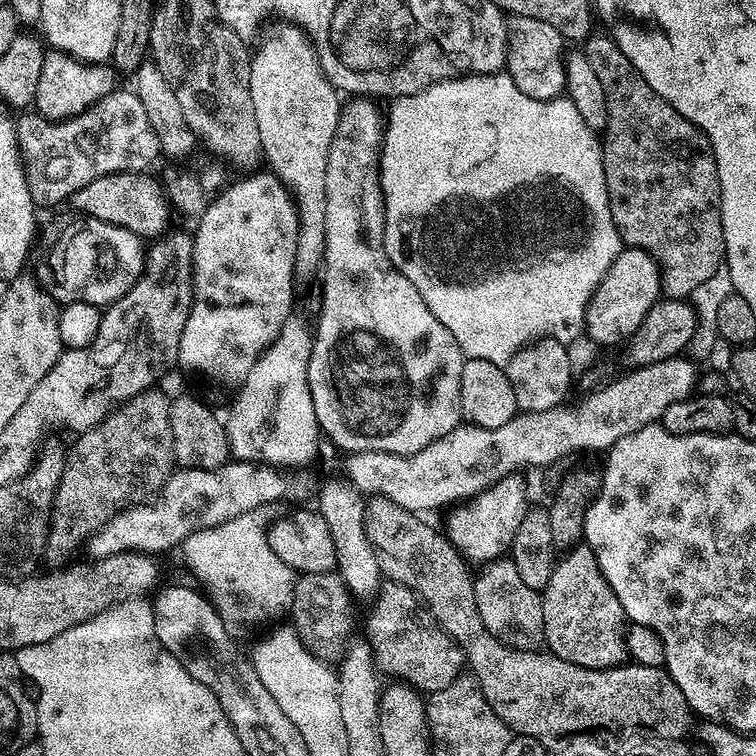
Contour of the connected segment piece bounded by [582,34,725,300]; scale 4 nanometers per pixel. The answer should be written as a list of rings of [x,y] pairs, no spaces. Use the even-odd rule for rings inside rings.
[[[593,34],[583,41],[586,62],[599,78],[606,93],[606,126],[602,133],[604,177],[608,191],[610,214],[621,241],[629,248],[641,248],[656,259],[660,268],[660,287],[670,300],[683,300],[706,278],[712,277],[725,263],[724,231],[720,221],[720,179],[712,147],[704,133],[695,128],[662,94],[658,94],[638,74],[638,70],[622,54],[611,35]]]

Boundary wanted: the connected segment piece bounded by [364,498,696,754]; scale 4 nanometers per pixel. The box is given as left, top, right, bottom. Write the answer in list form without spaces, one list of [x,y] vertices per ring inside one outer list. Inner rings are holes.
[[[374,498],[367,503],[364,510],[364,529],[366,538],[370,538],[370,546],[378,558],[381,573],[391,583],[406,586],[424,601],[425,608],[432,613],[444,633],[452,637],[456,645],[464,651],[471,679],[475,680],[482,690],[486,702],[492,704],[494,714],[505,720],[513,733],[538,738],[538,742],[542,742],[542,746],[550,754],[554,754],[554,744],[558,736],[562,736],[564,732],[582,730],[586,726],[628,726],[637,734],[638,730],[642,730],[643,737],[652,739],[649,740],[652,742],[680,742],[689,737],[686,735],[691,732],[696,722],[695,713],[690,702],[686,702],[686,694],[678,690],[678,686],[663,667],[651,668],[625,662],[615,668],[587,668],[574,662],[566,662],[547,650],[511,648],[491,636],[484,629],[478,606],[474,602],[474,576],[471,571],[468,573],[469,565],[457,552],[451,540],[443,535],[436,536],[435,530],[427,528],[420,520],[423,519],[417,513],[408,512],[383,498]]]

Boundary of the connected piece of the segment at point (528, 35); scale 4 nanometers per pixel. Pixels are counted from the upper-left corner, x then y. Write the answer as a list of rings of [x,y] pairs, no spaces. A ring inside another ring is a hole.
[[[512,16],[508,20],[508,63],[507,75],[512,77],[514,86],[535,100],[554,100],[565,91],[566,41],[564,37],[538,18]]]

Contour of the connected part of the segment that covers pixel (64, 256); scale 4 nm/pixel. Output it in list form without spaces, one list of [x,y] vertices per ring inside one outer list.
[[[90,216],[76,219],[61,234],[60,241],[53,246],[48,256],[52,281],[48,284],[47,295],[53,301],[61,300],[60,304],[64,306],[76,301],[97,306],[113,304],[140,277],[144,269],[145,245],[141,237],[125,228]]]

